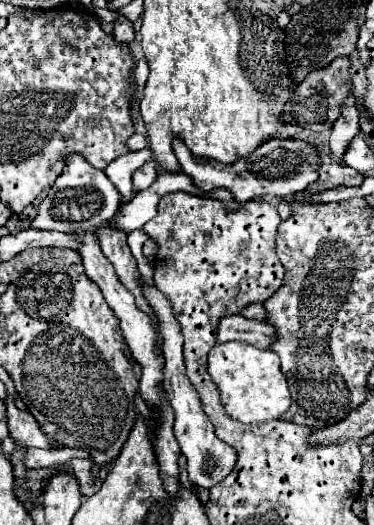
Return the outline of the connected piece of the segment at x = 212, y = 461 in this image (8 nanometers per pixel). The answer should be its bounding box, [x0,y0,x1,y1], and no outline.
[143,285,237,489]

